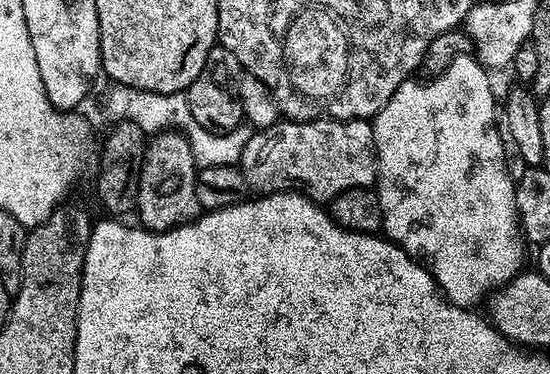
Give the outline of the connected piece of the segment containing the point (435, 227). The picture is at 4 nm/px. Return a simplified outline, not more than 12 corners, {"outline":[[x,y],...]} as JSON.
{"outline":[[492,74],[375,114],[383,228],[453,305],[524,268]]}

